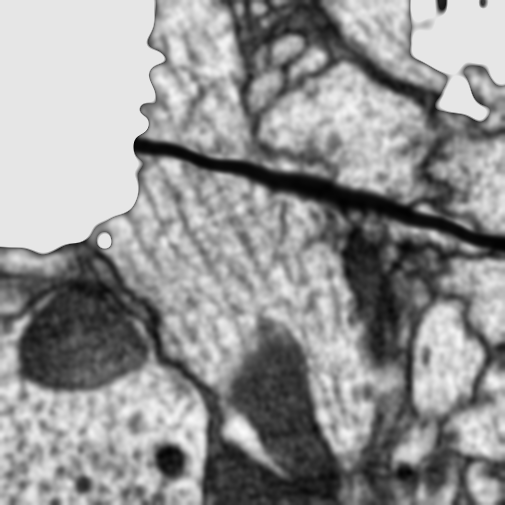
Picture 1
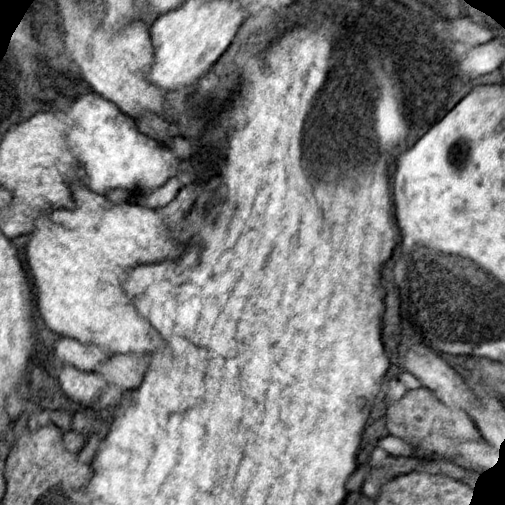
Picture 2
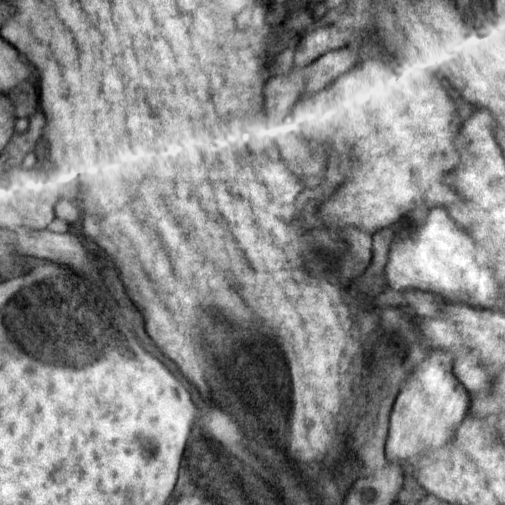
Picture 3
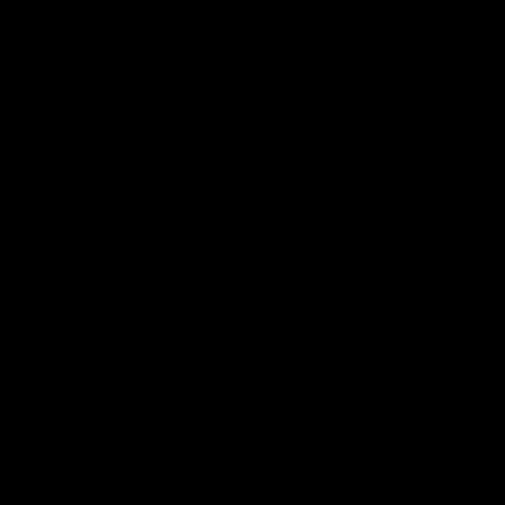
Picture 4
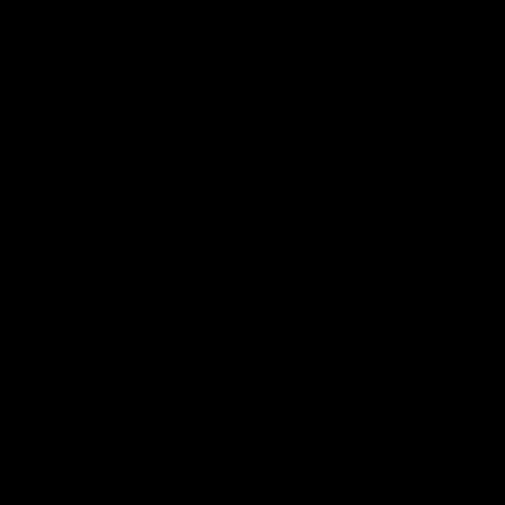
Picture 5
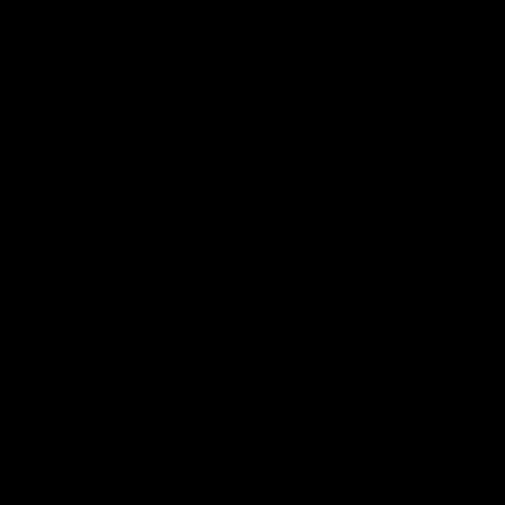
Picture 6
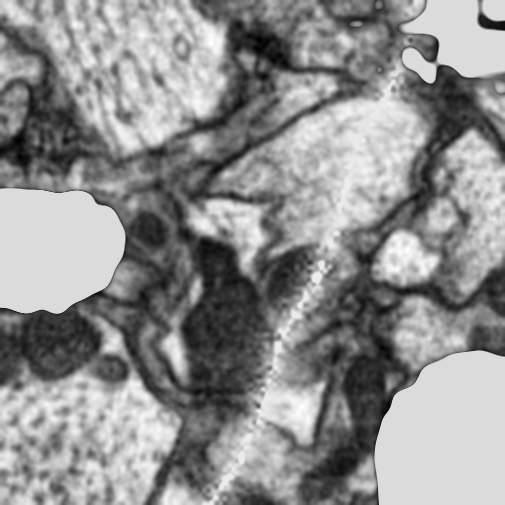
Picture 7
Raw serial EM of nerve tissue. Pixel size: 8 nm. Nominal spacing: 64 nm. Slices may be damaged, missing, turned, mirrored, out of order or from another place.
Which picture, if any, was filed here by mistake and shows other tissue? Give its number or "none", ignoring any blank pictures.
none

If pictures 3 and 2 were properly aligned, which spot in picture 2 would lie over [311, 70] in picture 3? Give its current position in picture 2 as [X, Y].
[101, 367]

